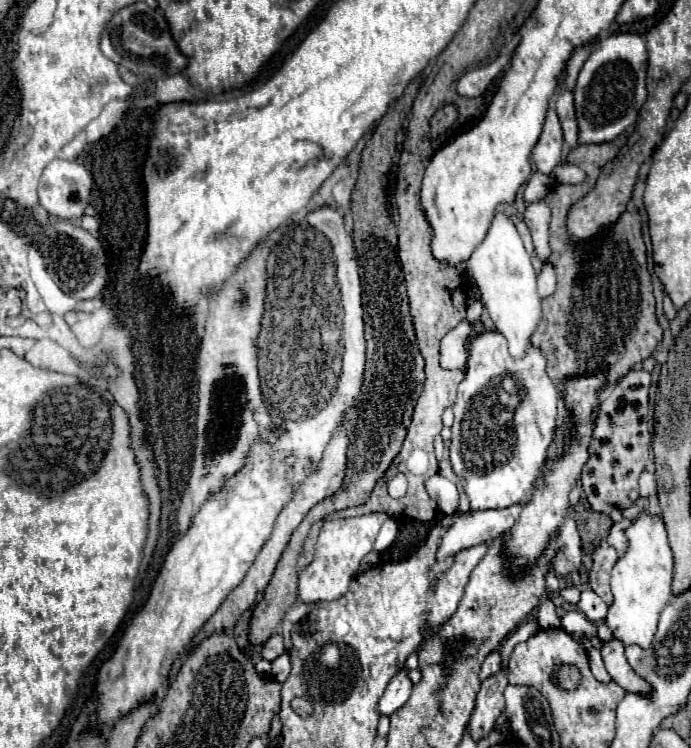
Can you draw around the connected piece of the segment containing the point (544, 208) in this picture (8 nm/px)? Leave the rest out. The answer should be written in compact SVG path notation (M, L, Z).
M544 199L528 203L524 209L524 223L532 233L532 241L538 257L544 261L550 255L548 247L548 225L550 225L550 207Z

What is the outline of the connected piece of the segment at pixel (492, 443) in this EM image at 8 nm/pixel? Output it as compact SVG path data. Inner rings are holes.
M496 331L476 335L468 345L466 377L458 385L458 399L454 405L454 425L450 443L450 463L458 477L462 477L464 491L470 497L470 511L502 509L516 503L526 503L534 483L546 467L546 449L552 443L558 417L558 391L546 375L546 359L536 347L528 347L524 359L516 361L508 355L506 341ZM482 411L492 417L488 427L478 427Z

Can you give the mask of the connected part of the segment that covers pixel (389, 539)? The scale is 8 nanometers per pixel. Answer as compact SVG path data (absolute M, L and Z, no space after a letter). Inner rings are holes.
M394 521L384 523L382 529L380 529L380 533L378 533L378 537L376 537L374 549L376 549L376 551L384 551L386 547L390 547L390 545L394 543L396 537L398 537L398 525L396 525Z

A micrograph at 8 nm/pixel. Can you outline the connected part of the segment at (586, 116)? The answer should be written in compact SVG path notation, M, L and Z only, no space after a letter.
M618 33L598 43L586 59L574 87L580 143L612 141L624 129L634 125L638 111L646 101L646 65L648 51L638 35Z

